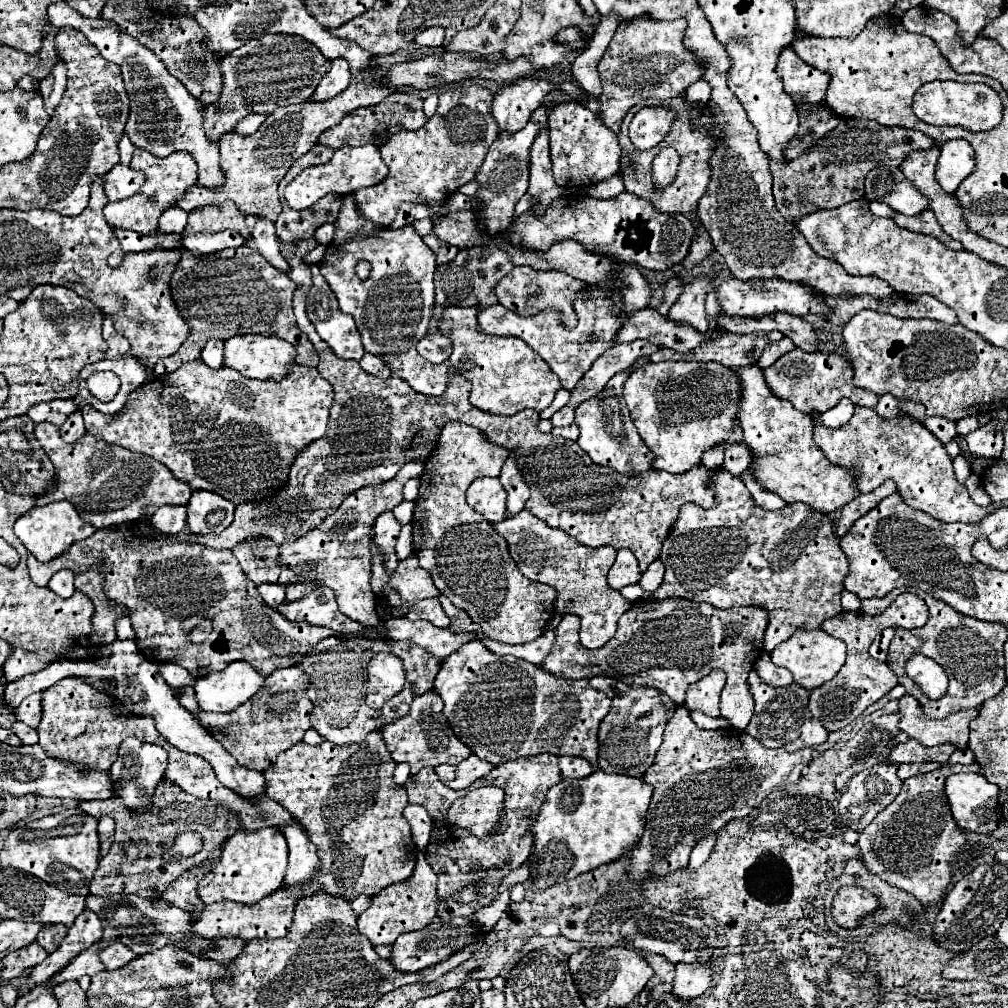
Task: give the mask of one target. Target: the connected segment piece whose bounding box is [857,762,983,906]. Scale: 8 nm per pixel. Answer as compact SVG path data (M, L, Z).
M973 762L969 766L947 764L935 772L907 778L899 796L881 814L877 814L857 840L861 858L873 874L891 886L913 894L925 906L933 906L943 900L951 882L951 864L955 854L965 846L965 834L957 828L943 790L945 780L961 770L977 770L983 774L981 766Z

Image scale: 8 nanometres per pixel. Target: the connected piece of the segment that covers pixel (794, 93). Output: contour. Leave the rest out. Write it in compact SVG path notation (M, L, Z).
M785 48L781 52L777 74L783 78L785 92L793 100L807 100L811 104L825 100L829 74L805 64L791 48Z

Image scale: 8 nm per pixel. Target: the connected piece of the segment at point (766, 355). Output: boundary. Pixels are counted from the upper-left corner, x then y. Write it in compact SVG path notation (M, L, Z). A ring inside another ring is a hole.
M783 338L783 340L779 340L779 342L771 342L769 346L765 346L761 358L757 360L757 366L763 368L763 370L769 368L769 366L779 358L779 356L791 352L793 348L795 348L795 344L793 344L789 338Z

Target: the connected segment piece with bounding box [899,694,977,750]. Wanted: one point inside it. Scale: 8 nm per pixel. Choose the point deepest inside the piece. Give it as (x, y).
(955, 728)

